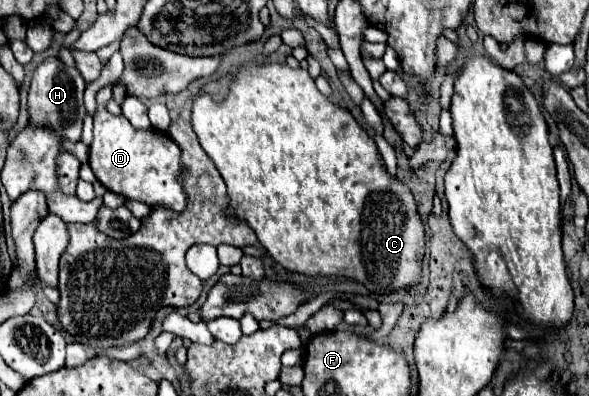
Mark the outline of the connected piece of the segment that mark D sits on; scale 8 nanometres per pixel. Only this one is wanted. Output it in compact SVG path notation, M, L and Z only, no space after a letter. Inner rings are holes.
M112 85L102 87L96 93L94 113L94 139L90 143L90 167L96 179L108 189L126 199L142 201L150 207L166 207L174 213L186 209L186 191L180 183L182 175L182 151L180 147L158 129L134 129L126 117L114 117L106 111L106 103L112 97Z

